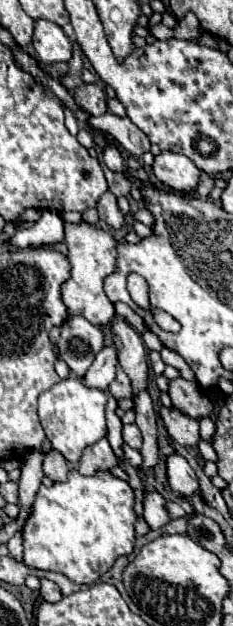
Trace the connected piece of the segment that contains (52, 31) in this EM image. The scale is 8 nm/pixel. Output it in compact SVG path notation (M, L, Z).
M38 19L34 25L34 51L44 65L66 63L72 57L72 43L60 25Z

